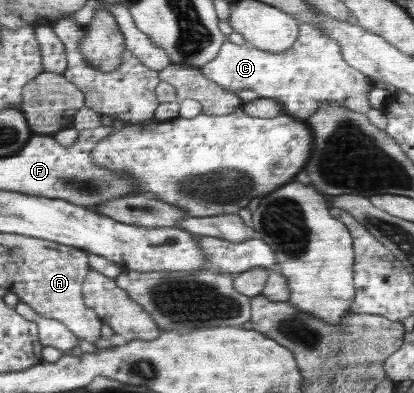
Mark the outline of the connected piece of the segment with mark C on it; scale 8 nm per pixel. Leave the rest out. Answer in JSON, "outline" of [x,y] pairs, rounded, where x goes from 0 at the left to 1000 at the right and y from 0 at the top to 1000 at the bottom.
{"outline":[[[720,56],[720,66],[717,102],[681,135],[645,132],[597,107],[572,115],[546,99],[517,150],[483,178],[502,206],[551,232],[575,237],[604,226],[628,249],[667,254],[679,262],[684,288],[732,310],[787,260],[882,290],[896,275],[889,239],[903,216],[894,201],[826,145],[814,104],[797,99],[780,74],[734,56]]]}

